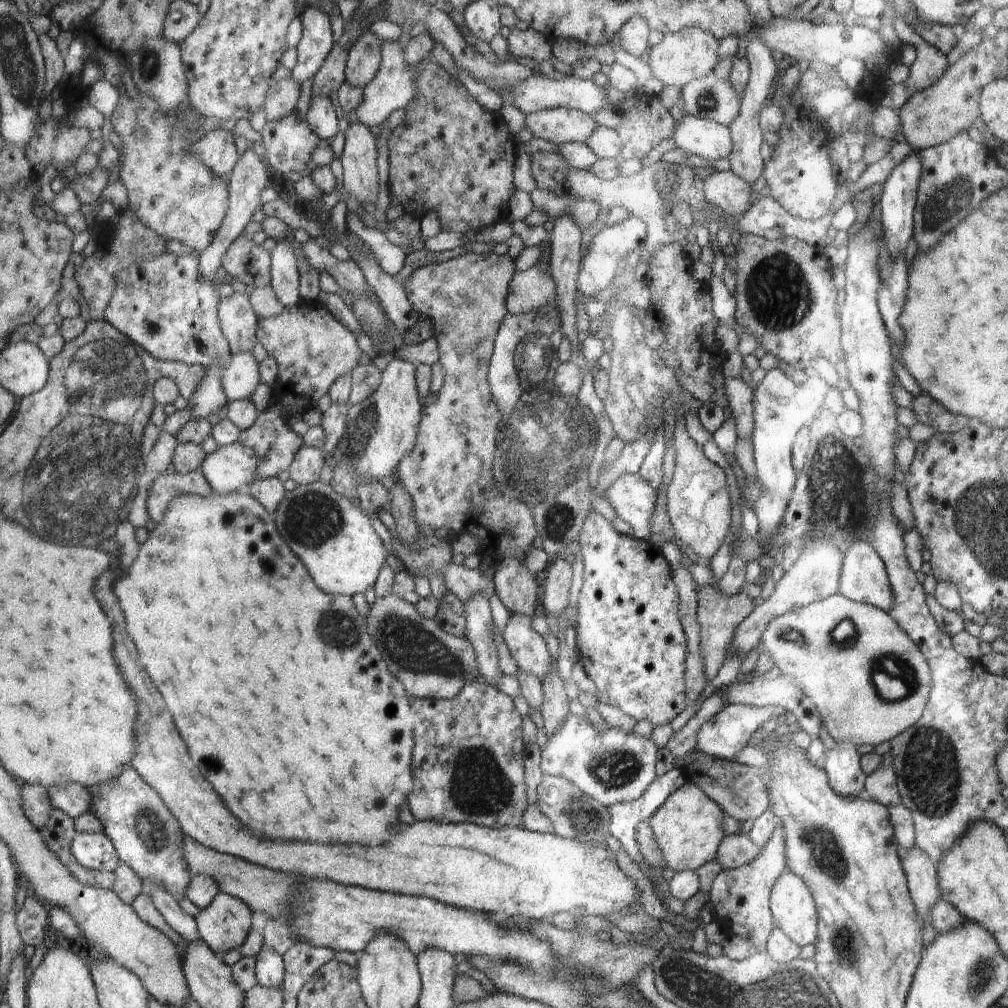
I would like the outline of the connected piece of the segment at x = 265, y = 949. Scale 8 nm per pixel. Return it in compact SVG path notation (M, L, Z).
M264 945L255 958L256 980L263 987L280 987L285 973L282 955L272 946Z

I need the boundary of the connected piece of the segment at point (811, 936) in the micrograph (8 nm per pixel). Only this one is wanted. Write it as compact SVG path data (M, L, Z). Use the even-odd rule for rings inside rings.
M784 871L779 876L770 898L774 921L797 945L815 944L817 910L811 890L796 876Z

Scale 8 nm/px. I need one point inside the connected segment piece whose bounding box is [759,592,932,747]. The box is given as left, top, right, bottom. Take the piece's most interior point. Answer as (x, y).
(838, 677)

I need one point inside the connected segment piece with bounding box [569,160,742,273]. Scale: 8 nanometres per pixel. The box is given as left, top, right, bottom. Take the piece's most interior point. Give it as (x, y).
(666, 196)

